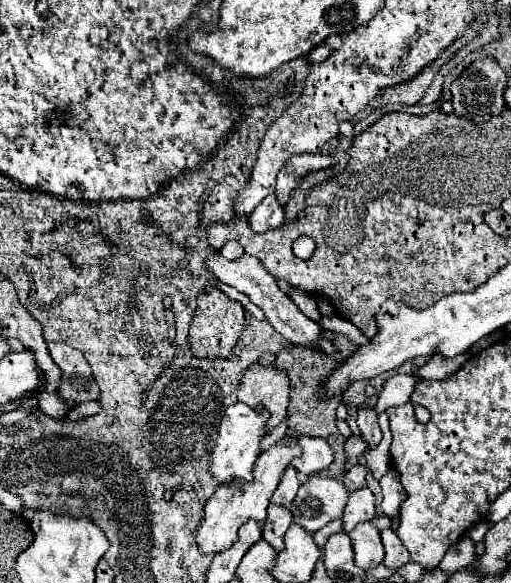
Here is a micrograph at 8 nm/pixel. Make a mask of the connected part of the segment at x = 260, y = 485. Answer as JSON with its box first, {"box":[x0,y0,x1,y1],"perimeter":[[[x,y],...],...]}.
{"box":[195,442,299,554],"perimeter":[[[277,442],[267,452],[263,452],[263,456],[259,456],[259,460],[255,462],[251,484],[239,484],[239,488],[215,490],[215,494],[203,506],[203,520],[195,528],[195,542],[203,554],[225,552],[237,540],[237,530],[247,520],[251,520],[251,518],[257,522],[265,520],[269,498],[273,496],[273,492],[279,484],[279,476],[283,474],[283,470],[289,466],[291,458],[295,458],[295,456],[299,456],[299,448],[295,448],[295,446],[291,448],[291,446],[285,446],[283,442]]]}

